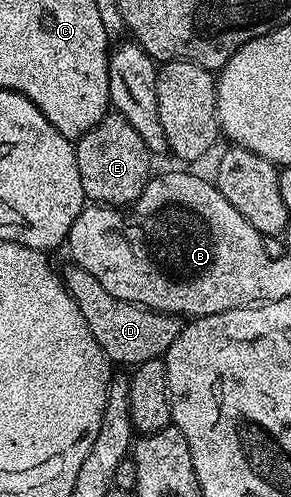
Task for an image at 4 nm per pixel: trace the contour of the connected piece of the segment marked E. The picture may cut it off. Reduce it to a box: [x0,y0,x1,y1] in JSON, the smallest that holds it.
[75,112,151,207]

